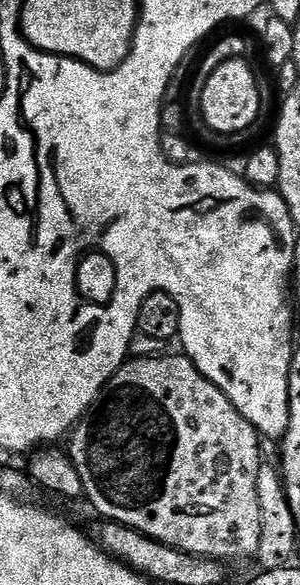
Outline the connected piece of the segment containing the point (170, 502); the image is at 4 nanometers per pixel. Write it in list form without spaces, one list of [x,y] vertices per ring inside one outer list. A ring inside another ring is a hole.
[[[177,352],[174,358],[169,357],[154,356],[126,361],[125,365],[119,368],[119,372],[111,376],[111,380],[99,392],[95,404],[91,404],[91,408],[77,421],[68,435],[67,453],[79,472],[79,480],[83,480],[84,497],[89,498],[90,504],[101,513],[98,515],[102,519],[130,526],[131,529],[146,534],[149,538],[159,540],[164,546],[181,550],[185,554],[193,554],[197,558],[224,560],[226,563],[237,562],[240,558],[252,559],[257,553],[260,540],[260,506],[256,485],[263,463],[261,457],[263,439],[257,429],[235,409],[231,400],[223,396],[221,389],[211,384],[211,380],[207,380],[207,376],[199,372],[199,368],[195,368],[191,359],[181,352]]]

